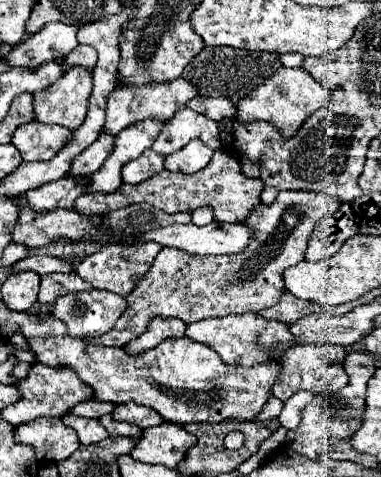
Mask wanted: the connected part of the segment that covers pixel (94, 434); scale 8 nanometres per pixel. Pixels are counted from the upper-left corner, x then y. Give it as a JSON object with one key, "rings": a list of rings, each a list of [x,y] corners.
{"rings":[[[70,412],[62,416],[62,422],[70,428],[76,430],[78,438],[82,444],[96,444],[108,438],[106,428],[100,424],[100,420],[90,420],[90,418],[80,418],[80,416],[72,416]]]}

